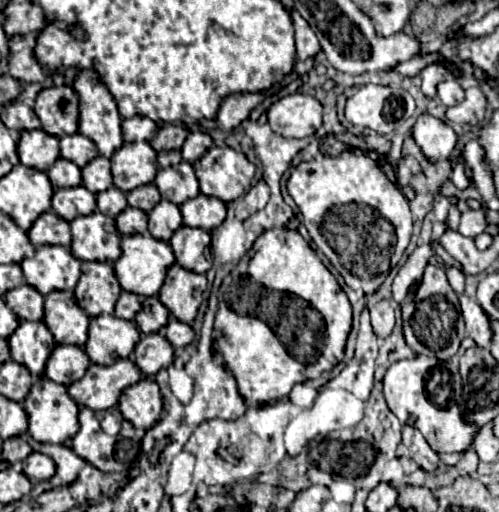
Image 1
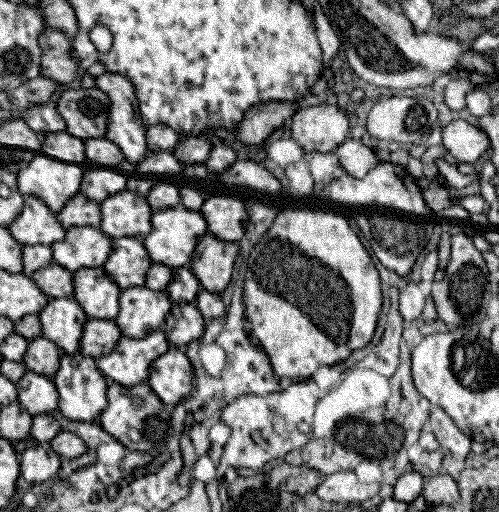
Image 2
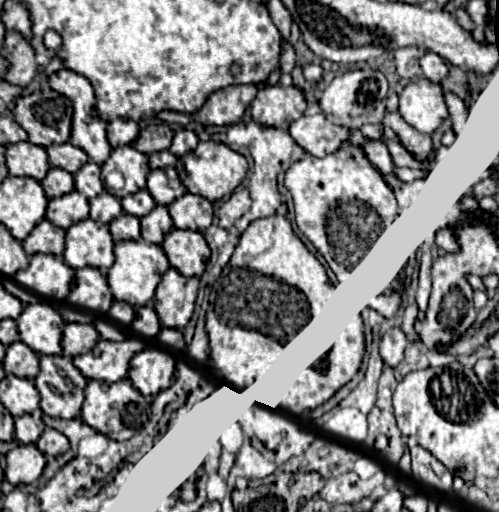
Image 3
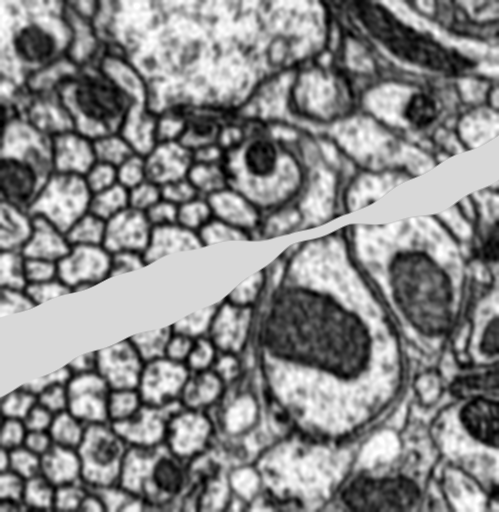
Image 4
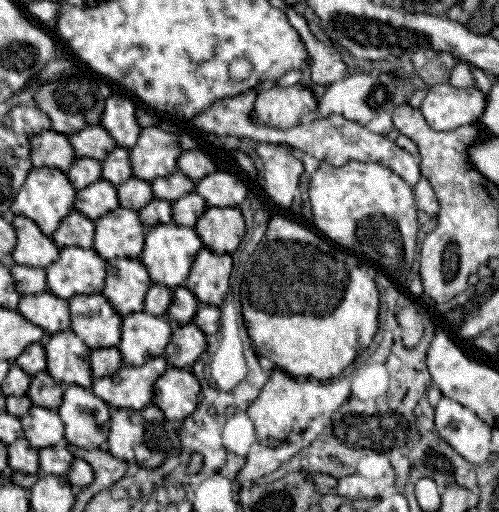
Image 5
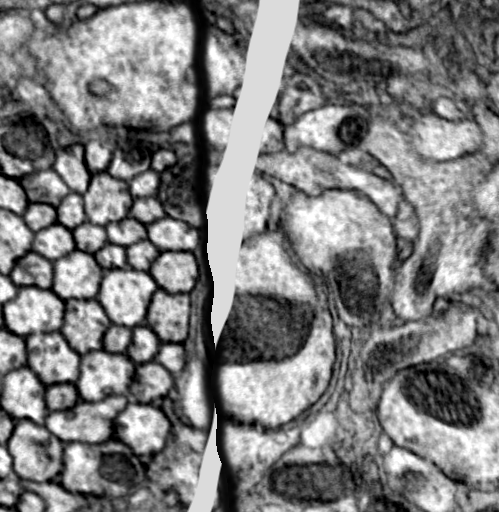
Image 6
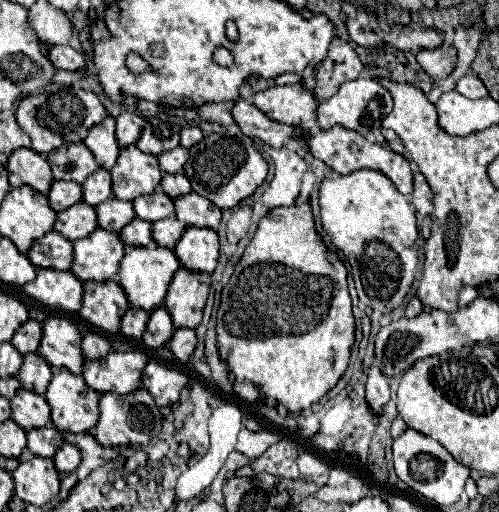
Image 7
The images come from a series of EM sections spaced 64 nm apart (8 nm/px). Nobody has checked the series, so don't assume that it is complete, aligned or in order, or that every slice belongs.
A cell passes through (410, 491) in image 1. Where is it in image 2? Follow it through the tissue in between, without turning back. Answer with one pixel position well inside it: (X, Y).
(439, 489)

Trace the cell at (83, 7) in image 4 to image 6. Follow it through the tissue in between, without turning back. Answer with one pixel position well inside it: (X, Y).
(8, 30)

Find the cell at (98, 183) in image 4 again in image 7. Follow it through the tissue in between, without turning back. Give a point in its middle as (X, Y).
(62, 196)

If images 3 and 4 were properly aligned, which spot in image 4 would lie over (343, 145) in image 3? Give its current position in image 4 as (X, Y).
(394, 159)

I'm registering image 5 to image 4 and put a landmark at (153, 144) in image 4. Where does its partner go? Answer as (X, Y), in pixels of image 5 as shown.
(134, 133)

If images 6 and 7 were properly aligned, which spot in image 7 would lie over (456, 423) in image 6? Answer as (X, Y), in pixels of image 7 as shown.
(470, 410)

